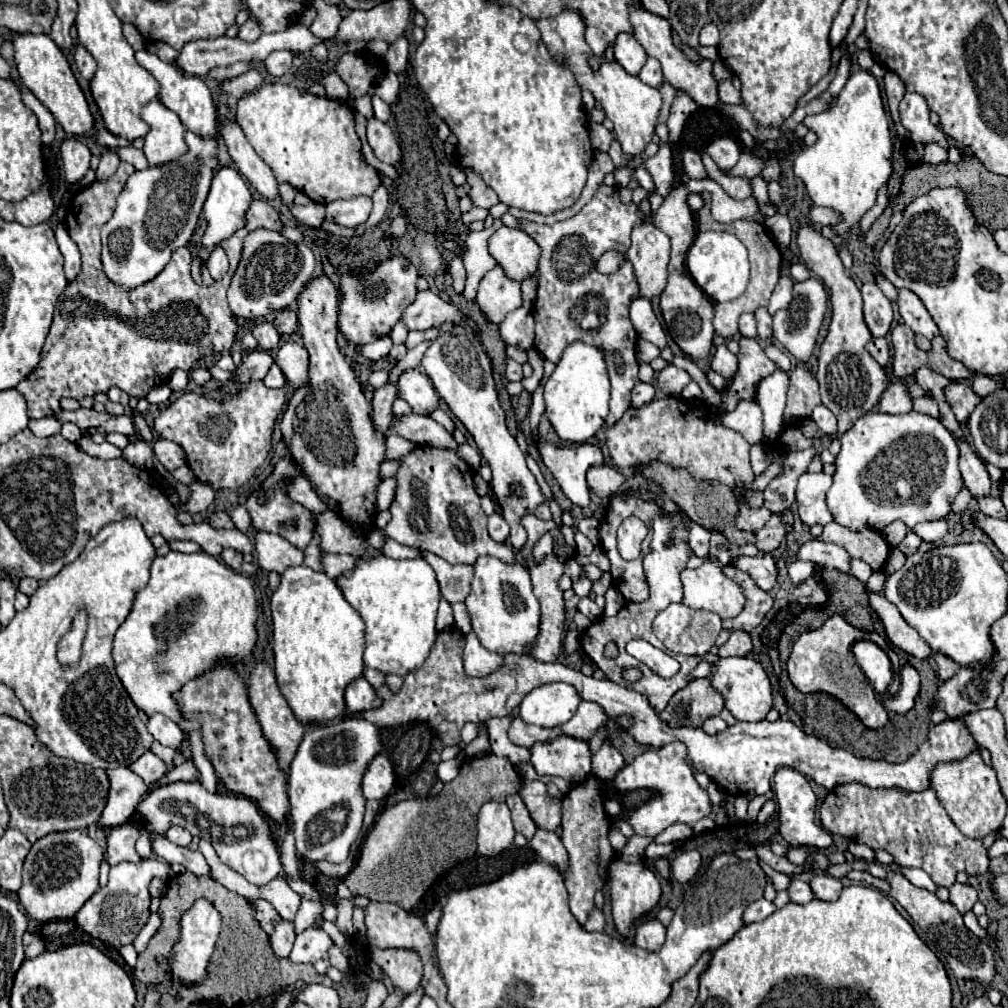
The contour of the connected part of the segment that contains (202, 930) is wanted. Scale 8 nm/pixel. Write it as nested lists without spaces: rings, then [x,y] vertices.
[[[200,899],[194,903],[194,907],[190,911],[186,911],[180,925],[182,925],[182,935],[176,943],[176,955],[172,961],[172,971],[178,975],[180,981],[194,985],[194,983],[200,983],[206,975],[206,965],[208,965],[208,959],[214,951],[214,945],[216,945],[216,939],[220,933],[220,915],[208,901]]]

